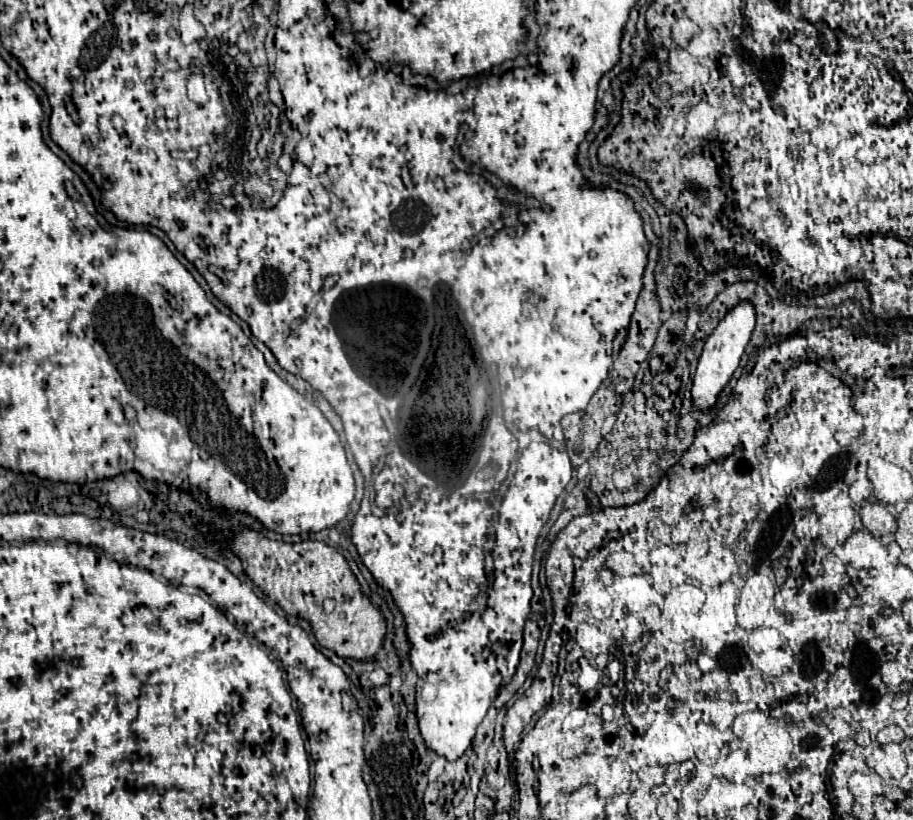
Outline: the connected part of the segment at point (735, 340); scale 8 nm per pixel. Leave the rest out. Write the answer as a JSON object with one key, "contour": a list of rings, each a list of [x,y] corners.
{"contour":[[[739,303],[735,305],[735,309],[731,309],[727,313],[727,317],[715,327],[715,331],[709,335],[709,339],[705,341],[703,353],[699,357],[699,365],[697,365],[697,373],[693,377],[693,387],[691,387],[691,397],[693,397],[693,405],[695,409],[699,409],[701,413],[707,413],[715,407],[721,391],[727,387],[727,383],[731,381],[735,369],[739,367],[741,355],[751,339],[755,327],[755,307],[751,303]]]}

